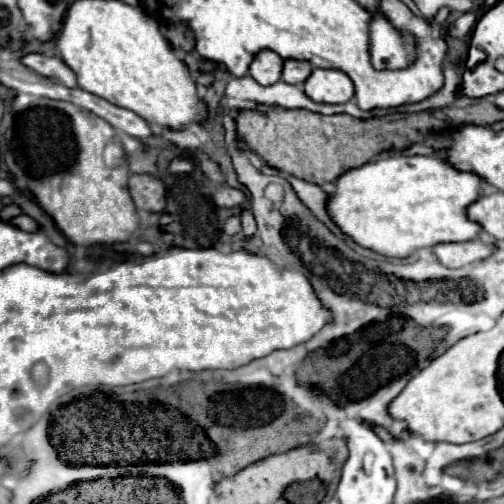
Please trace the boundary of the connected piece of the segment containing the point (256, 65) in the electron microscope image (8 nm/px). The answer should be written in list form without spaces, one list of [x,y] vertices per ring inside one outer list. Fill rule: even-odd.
[[[261,51],[249,69],[249,75],[259,83],[259,85],[273,85],[281,79],[283,71],[283,59],[275,55],[273,51]]]

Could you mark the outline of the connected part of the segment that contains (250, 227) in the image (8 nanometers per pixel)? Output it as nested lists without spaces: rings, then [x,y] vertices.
[[[243,209],[241,211],[241,223],[243,223],[243,233],[247,235],[247,237],[251,237],[253,233],[255,233],[255,219],[253,219],[253,213],[249,211],[249,209]]]

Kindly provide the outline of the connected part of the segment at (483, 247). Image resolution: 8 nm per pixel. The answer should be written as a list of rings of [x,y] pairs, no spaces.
[[[473,239],[465,243],[441,243],[441,245],[435,245],[433,251],[445,267],[463,267],[467,263],[485,261],[495,253],[495,247],[479,239]]]

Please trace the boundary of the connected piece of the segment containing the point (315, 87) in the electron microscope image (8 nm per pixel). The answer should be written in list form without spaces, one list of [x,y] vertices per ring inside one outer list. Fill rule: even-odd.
[[[313,69],[303,89],[317,103],[347,103],[353,97],[351,79],[339,69]]]

